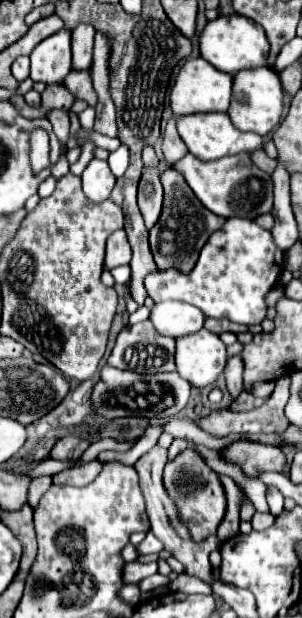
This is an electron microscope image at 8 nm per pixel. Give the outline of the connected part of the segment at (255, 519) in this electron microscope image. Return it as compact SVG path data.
M255 513L251 519L252 528L255 531L263 531L265 527L271 527L275 517L271 513Z

